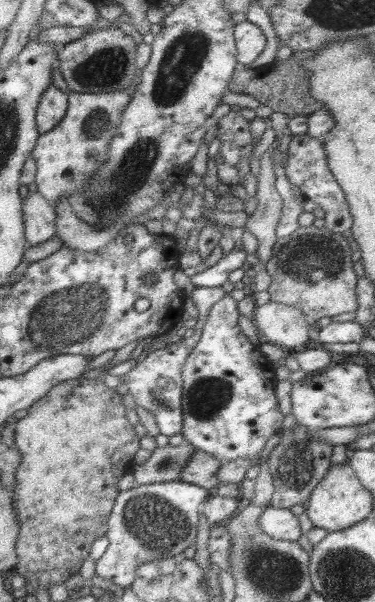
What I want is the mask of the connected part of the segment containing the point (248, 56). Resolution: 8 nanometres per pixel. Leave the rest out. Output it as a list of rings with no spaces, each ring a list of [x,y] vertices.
[[[247,19],[234,26],[237,61],[241,66],[249,65],[264,51],[267,40],[261,28]]]

